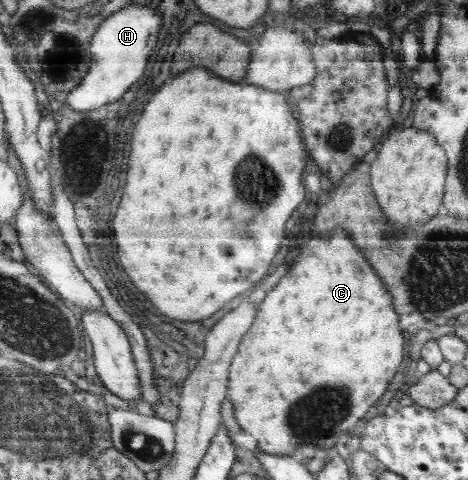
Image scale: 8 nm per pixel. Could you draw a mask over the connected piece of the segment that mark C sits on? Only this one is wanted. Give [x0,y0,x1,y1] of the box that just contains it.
[227,227,404,464]

